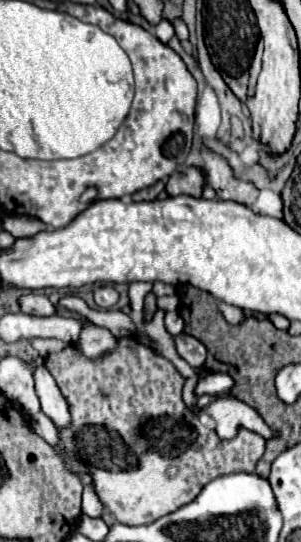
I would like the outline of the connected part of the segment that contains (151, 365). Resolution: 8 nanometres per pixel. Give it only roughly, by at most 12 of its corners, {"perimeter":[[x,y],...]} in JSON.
{"perimeter":[[135,336],[45,358],[71,420],[57,452],[115,522],[155,522],[265,438],[223,440]]}

